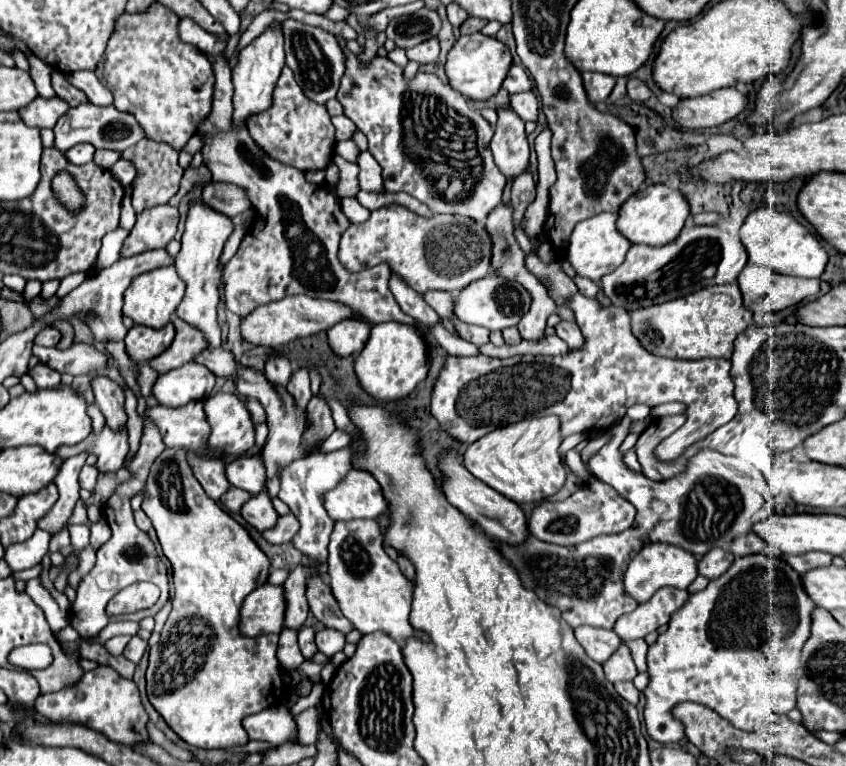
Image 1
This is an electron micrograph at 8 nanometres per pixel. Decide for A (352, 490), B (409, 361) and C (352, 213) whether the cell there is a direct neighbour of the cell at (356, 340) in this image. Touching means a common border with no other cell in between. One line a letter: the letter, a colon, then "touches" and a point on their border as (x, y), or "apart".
A: apart
B: touches (365, 343)
C: apart

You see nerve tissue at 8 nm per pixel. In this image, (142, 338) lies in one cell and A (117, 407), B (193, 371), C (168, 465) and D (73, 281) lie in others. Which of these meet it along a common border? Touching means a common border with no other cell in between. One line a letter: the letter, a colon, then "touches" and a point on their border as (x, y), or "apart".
A: apart
B: apart
C: apart
D: apart

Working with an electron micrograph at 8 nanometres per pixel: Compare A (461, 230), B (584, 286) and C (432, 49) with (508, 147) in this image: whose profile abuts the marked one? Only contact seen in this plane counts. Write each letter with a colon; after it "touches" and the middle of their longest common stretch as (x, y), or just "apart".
A: apart
B: apart
C: apart

